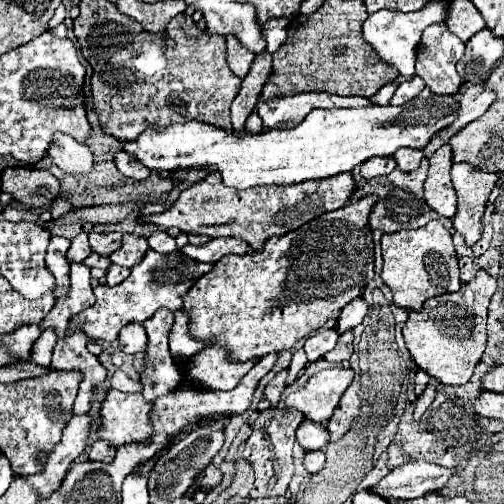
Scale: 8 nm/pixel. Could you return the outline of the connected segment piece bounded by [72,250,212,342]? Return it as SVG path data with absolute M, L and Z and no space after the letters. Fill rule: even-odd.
M148 250L140 264L132 268L132 274L118 286L98 286L94 288L96 302L86 308L76 320L72 320L72 328L80 328L92 340L106 340L114 342L120 330L130 322L144 322L148 320L158 308L168 308L170 312L180 310L180 296L198 280L204 272L210 272L212 264L202 264L190 260L188 256L178 252L160 254L156 250Z

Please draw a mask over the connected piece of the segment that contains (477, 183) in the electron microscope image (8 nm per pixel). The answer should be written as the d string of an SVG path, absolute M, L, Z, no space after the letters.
M452 164L452 184L458 196L458 210L452 218L452 224L456 232L460 232L468 246L472 246L480 234L482 224L480 218L484 214L486 198L490 190L494 188L498 176L492 172L480 172L478 168L472 168L472 164Z

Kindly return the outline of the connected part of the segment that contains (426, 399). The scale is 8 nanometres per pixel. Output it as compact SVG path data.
M428 384L426 388L424 388L424 392L418 396L418 400L416 400L416 406L414 406L414 420L418 420L422 414L424 414L424 410L430 406L430 402L434 400L434 394L436 394L436 386L432 386L432 384Z

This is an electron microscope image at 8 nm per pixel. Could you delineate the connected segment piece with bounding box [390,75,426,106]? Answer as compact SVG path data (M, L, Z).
M415 75L412 80L406 80L406 82L402 82L402 84L396 88L390 104L400 106L400 104L412 100L414 96L418 96L425 87L425 82L419 76Z

